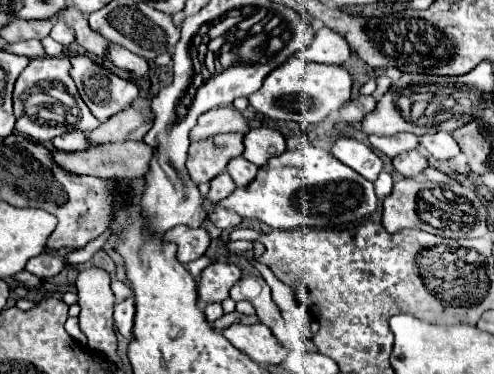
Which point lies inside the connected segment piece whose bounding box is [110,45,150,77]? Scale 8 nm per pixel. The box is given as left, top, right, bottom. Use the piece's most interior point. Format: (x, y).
(122, 58)

